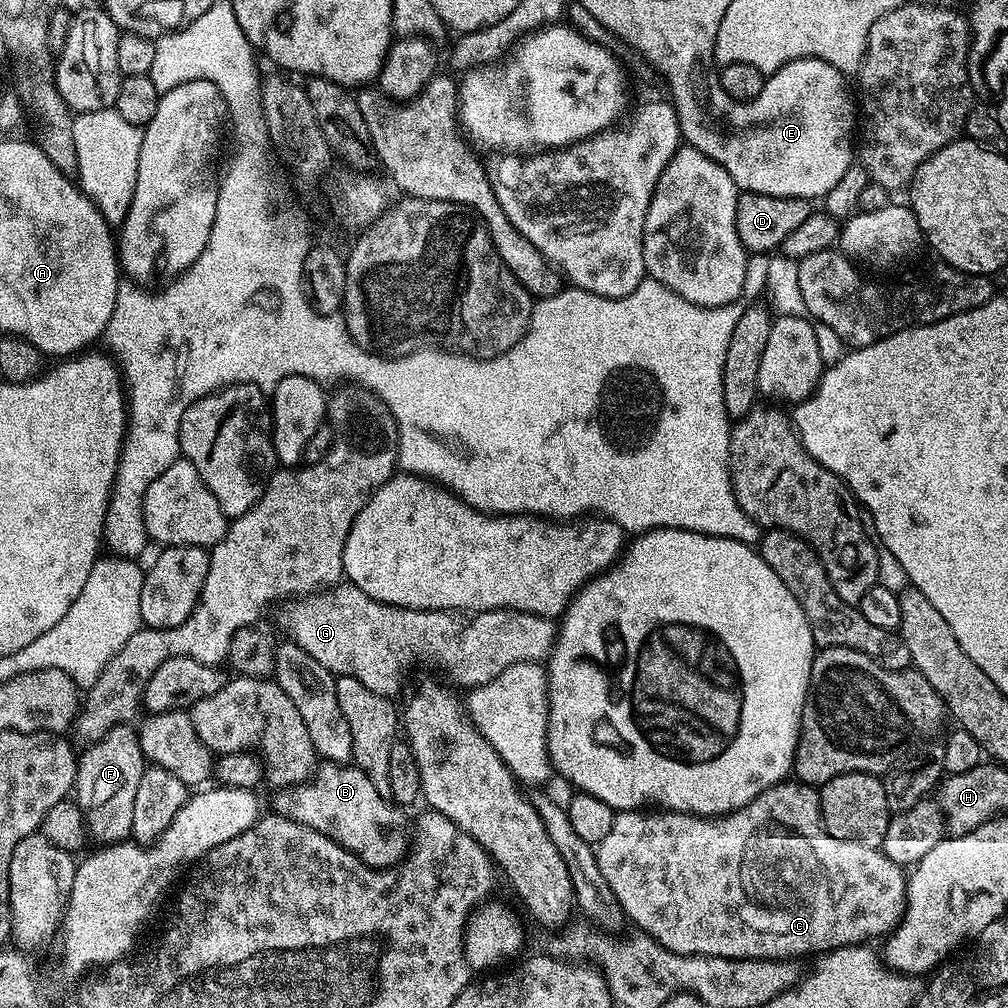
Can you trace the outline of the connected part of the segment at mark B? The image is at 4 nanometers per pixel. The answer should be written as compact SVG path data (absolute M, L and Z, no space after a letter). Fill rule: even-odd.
M324 762L305 783L281 787L273 798L275 815L285 816L302 826L310 826L338 842L372 868L391 868L404 859L410 847L410 824L404 821L399 807L374 790L355 763Z

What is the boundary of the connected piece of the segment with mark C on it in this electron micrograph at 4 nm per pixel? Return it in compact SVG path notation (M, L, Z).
M781 782L775 784L773 788L768 788L762 794L755 796L746 806L742 806L733 812L728 812L725 816L717 816L715 818L710 816L692 816L688 812L669 812L667 810L620 810L616 812L614 826L610 826L610 834L606 834L606 838L602 838L602 842L595 845L595 849L598 870L602 874L602 878L606 878L606 882L610 882L610 890L614 890L614 898L618 898L625 917L631 923L633 920L636 923L635 927L639 931L654 937L663 948L669 948L670 951L677 952L683 956L717 956L718 958L730 958L731 960L790 960L801 958L800 956L806 955L807 952L823 954L834 948L844 948L848 944L864 944L868 942L871 936L880 936L879 938L887 937L899 925L901 918L904 917L904 907L908 904L908 882L905 869L884 855L880 848L868 848L865 844L850 842L842 838L834 838L829 832L824 831L824 823L820 817L819 791L815 787L799 782Z

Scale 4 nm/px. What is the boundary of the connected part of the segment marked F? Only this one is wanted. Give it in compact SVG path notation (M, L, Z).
M131 723L114 726L114 730L98 738L98 742L87 745L83 751L76 762L74 799L84 815L88 835L104 846L127 841L132 835L138 782L142 782L146 767L136 728Z

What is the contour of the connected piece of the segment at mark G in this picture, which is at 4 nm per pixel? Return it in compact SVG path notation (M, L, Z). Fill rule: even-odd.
M351 582L333 584L332 587L314 592L310 596L293 598L280 610L280 624L288 631L287 639L302 646L302 650L306 650L306 654L310 654L314 662L326 666L326 670L335 677L358 678L358 682L374 690L374 694L389 698L396 698L399 694L400 687L404 684L404 675L411 664L429 664L430 667L445 672L453 680L453 685L461 684L464 690L481 688L498 678L498 674L502 674L502 670L510 666L547 661L556 645L558 631L555 619L535 616L529 612L513 612L511 608L469 614L459 610L423 612L390 606L370 598L358 585Z

